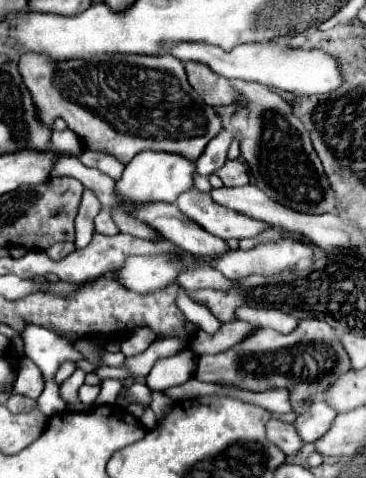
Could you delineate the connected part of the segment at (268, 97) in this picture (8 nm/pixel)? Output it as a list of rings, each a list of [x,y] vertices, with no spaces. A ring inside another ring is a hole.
[[[185,62],[185,72],[189,84],[207,104],[235,104],[239,108],[231,116],[231,126],[241,134],[241,156],[249,164],[257,188],[271,200],[299,212],[323,214],[335,210],[335,194],[327,188],[327,176],[311,146],[309,132],[301,120],[293,116],[291,104],[287,104],[281,94],[255,82],[221,78],[203,62]]]

